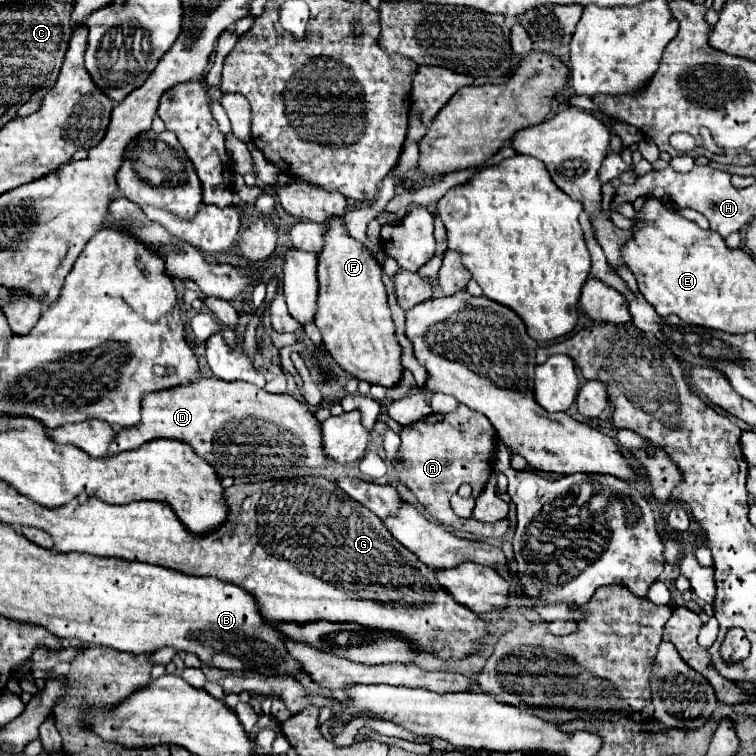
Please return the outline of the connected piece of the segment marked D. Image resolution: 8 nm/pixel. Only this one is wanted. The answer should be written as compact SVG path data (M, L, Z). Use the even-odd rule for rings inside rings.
M199 378L169 390L143 396L141 422L117 432L111 454L137 450L155 438L171 438L189 444L207 460L219 476L245 482L277 478L277 470L321 468L331 464L321 448L321 422L307 404L289 394L269 394L249 382Z

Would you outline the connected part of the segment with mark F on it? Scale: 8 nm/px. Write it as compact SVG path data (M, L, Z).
M331 216L325 224L323 248L317 256L319 298L315 316L323 346L333 360L355 378L393 386L401 378L403 366L401 346L397 344L391 310L387 306L387 292L381 282L381 266L375 256L347 232L343 218Z

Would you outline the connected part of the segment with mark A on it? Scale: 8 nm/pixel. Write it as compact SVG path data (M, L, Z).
M459 406L451 414L429 414L401 430L399 458L391 462L399 482L403 482L425 508L425 512L455 530L459 530L459 518L451 510L449 498L461 484L485 486L491 474L491 454L495 448L495 428L487 416Z

